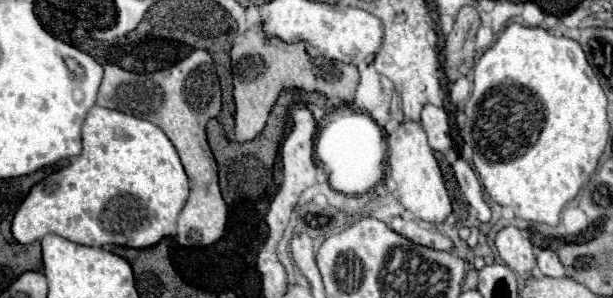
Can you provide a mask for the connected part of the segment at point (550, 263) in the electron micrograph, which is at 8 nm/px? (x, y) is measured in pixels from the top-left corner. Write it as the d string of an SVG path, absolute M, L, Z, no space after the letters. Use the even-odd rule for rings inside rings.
M542 250L538 254L538 270L544 276L552 276L552 278L564 278L566 276L566 268L562 266L562 262L554 250Z

